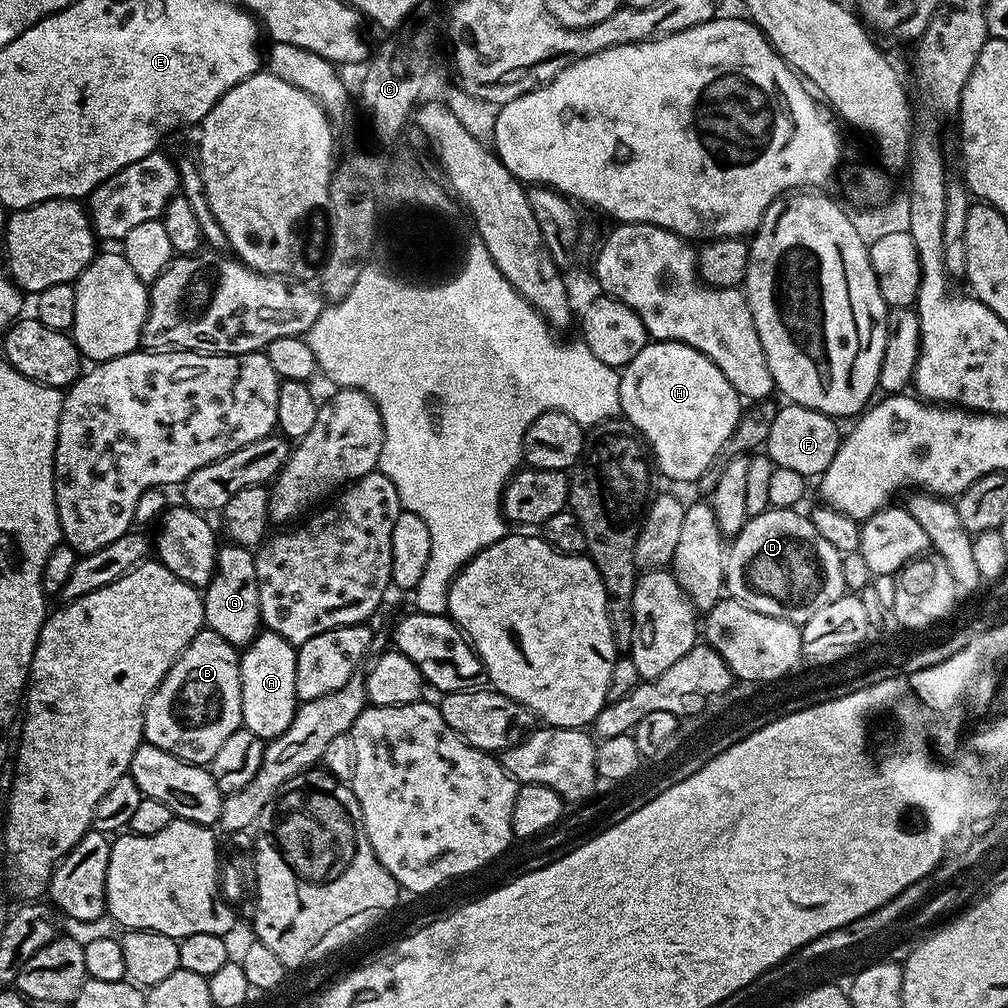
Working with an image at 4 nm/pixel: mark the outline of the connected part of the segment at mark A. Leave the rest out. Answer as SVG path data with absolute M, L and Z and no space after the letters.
M264 630L239 653L240 689L242 690L243 727L267 742L281 736L294 718L296 698L296 648L286 638Z

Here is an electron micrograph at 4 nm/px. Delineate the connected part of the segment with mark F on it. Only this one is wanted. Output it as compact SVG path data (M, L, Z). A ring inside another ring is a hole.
M791 402L785 405L785 408L777 407L766 443L766 455L771 458L775 467L795 470L797 474L809 478L819 478L826 470L826 466L834 462L834 454L838 454L842 428L840 432L839 426L836 425L839 423L825 412Z

